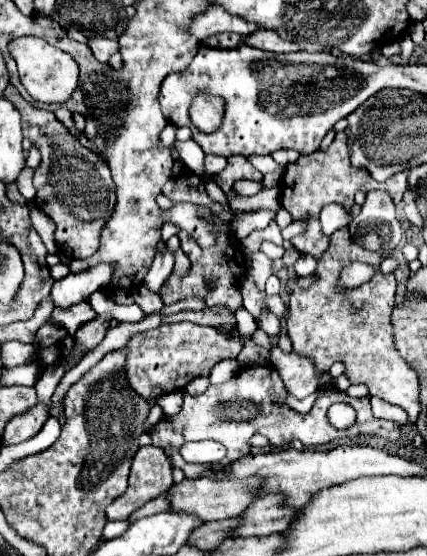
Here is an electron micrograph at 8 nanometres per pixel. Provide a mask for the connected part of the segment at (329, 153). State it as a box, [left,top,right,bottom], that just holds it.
[281,133,409,259]

